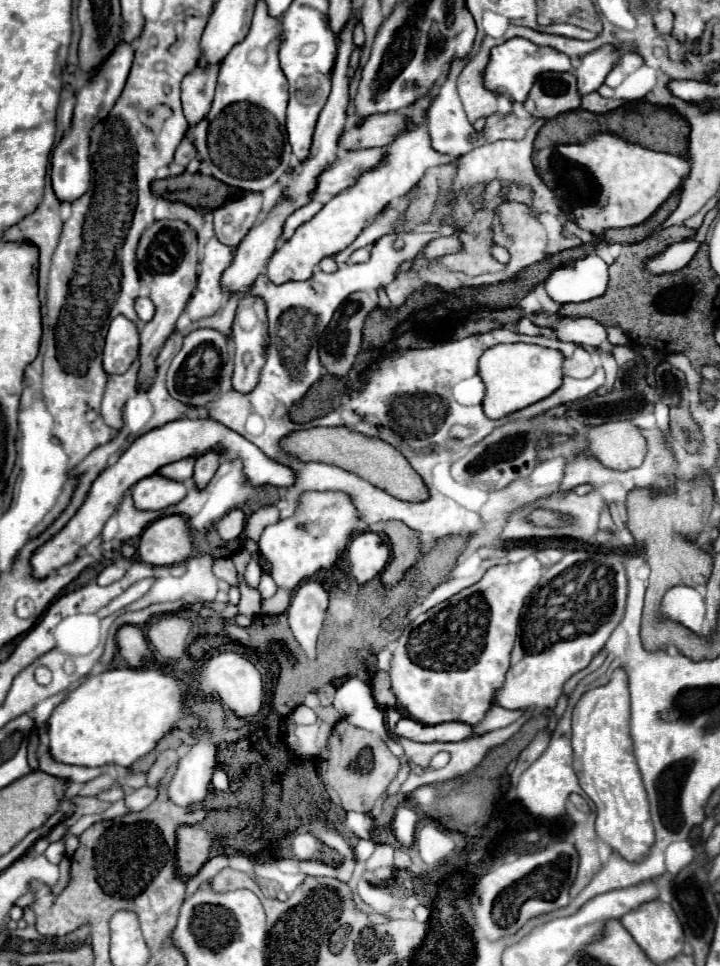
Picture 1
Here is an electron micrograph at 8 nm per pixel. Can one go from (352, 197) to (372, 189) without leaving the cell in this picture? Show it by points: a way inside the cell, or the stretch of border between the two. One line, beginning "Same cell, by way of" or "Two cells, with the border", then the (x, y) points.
Same cell, by way of (372, 192)

